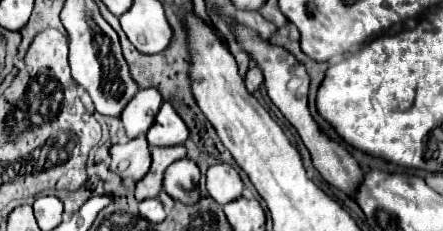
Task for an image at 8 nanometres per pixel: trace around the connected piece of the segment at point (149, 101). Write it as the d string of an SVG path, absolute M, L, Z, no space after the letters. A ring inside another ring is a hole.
M143 89L139 91L121 113L121 123L125 129L125 135L129 139L135 139L139 135L145 135L149 127L155 121L155 115L159 107L163 105L161 93L157 89Z

